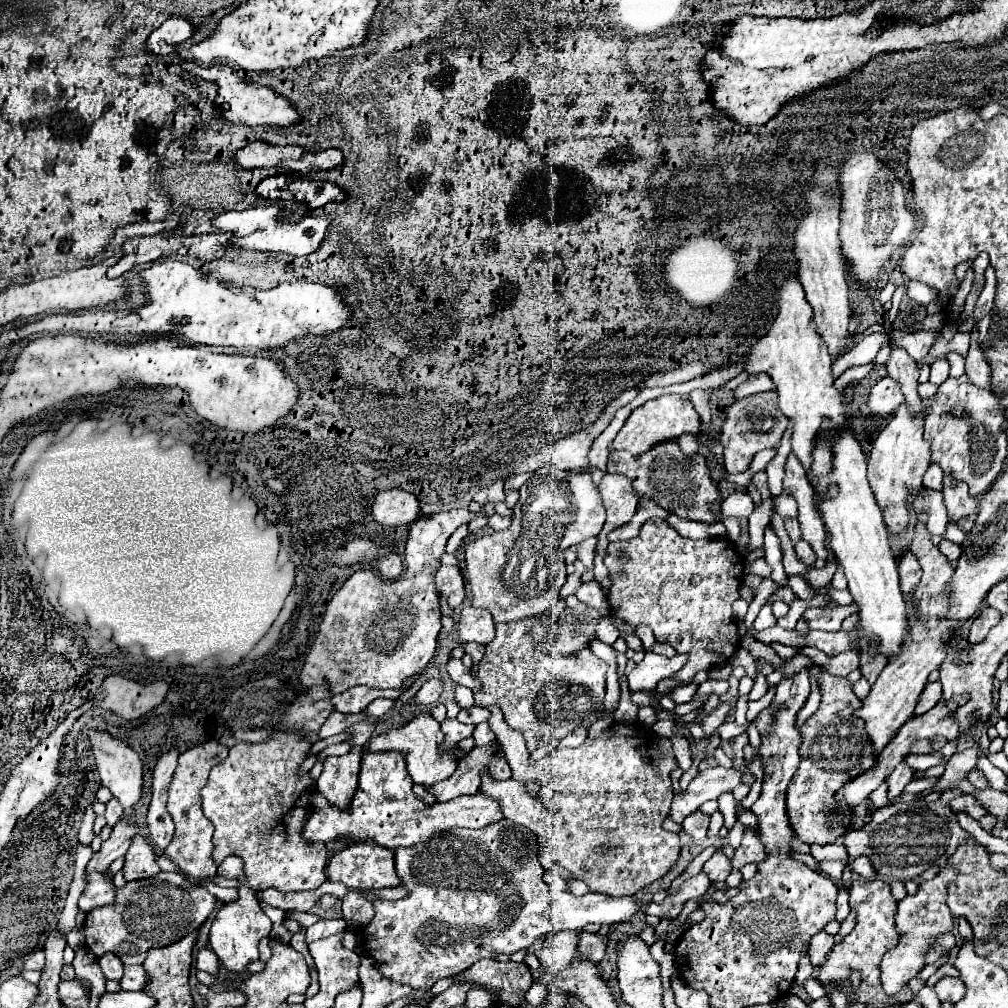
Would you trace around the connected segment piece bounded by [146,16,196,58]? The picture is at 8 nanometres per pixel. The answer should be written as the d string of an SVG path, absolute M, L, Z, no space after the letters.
M172 16L170 20L166 20L158 30L152 32L152 36L148 38L148 50L154 56L168 56L172 52L176 52L176 46L190 40L194 36L196 28L178 16Z

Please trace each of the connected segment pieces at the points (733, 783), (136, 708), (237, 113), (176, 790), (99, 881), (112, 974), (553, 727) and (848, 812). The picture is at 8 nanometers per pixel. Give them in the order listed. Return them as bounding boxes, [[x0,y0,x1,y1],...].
[[668,768,740,824],[96,676,168,722],[184,64,302,126],[164,740,228,878],[78,872,114,912],[98,954,124,982],[474,612,606,750],[786,664,878,846]]

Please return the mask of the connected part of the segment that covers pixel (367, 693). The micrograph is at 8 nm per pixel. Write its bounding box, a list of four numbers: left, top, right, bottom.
[332,686,402,714]

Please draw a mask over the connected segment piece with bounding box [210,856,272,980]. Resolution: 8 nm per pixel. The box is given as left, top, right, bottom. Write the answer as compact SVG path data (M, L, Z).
M230 856L222 862L222 866L218 866L218 874L226 876L226 878L238 878L240 880L240 898L232 904L224 904L218 914L216 920L210 928L210 950L218 956L218 960L222 962L222 968L234 978L240 980L246 972L248 972L248 964L258 960L258 942L270 934L272 930L272 922L270 918L262 912L260 902L256 900L254 890L248 886L244 870L242 870L242 860L238 856Z

